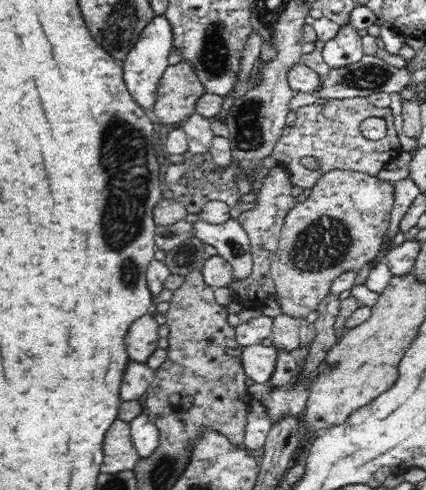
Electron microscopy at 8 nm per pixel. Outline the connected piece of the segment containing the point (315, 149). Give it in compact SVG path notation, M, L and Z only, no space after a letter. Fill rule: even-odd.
M352 97L349 99L334 99L327 105L301 106L296 110L295 127L283 129L283 137L277 140L272 155L277 163L285 166L291 175L292 185L303 190L312 189L321 177L329 171L355 171L371 177L386 167L386 164L401 159L403 148L393 125L394 113L390 107L379 108L371 104L367 97ZM368 117L380 117L385 120L387 131L385 137L373 141L367 139L360 130L360 125ZM301 157L317 157L321 169L309 171L301 165Z

